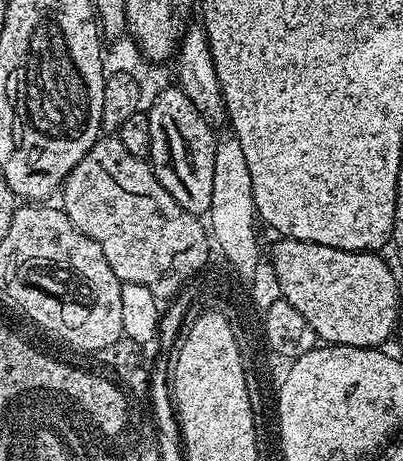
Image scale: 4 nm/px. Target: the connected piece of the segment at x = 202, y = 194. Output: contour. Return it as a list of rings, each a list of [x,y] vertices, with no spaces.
[[[178,87],[163,89],[146,110],[149,119],[149,164],[161,185],[187,212],[203,215],[208,212],[213,192],[213,161],[216,130],[212,122],[189,103]]]

